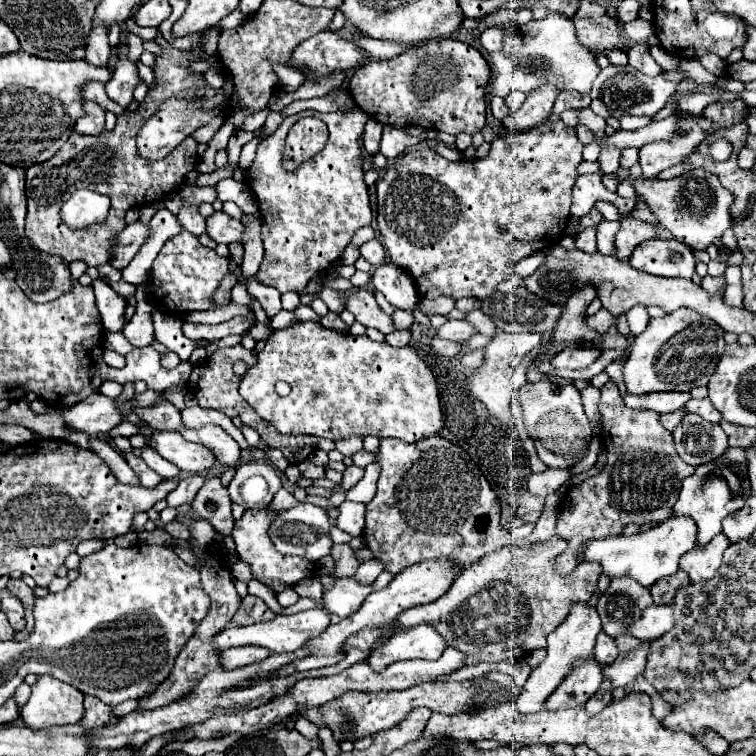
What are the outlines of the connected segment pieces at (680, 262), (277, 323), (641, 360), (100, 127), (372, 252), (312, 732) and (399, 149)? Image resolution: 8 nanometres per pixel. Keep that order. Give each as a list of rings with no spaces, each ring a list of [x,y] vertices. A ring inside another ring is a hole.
[[[647,240],[633,250],[629,264],[641,272],[667,278],[691,278],[695,272],[693,250],[679,240]]]
[[[279,312],[273,320],[271,320],[271,326],[275,328],[275,330],[281,330],[281,328],[289,328],[289,326],[293,326],[297,320],[295,320],[295,314],[293,312]]]
[[[681,308],[675,310],[663,318],[651,318],[647,324],[647,330],[639,336],[635,336],[635,342],[631,346],[631,354],[625,360],[623,378],[629,394],[649,394],[649,392],[663,392],[663,390],[677,390],[677,392],[691,392],[693,386],[707,386],[709,378],[713,376],[717,368],[717,360],[723,356],[723,328],[709,320],[707,316],[701,316],[693,310]]]
[[[91,100],[85,102],[85,110],[87,110],[87,116],[75,122],[75,130],[79,134],[89,134],[89,136],[101,134],[105,130],[105,110]]]
[[[371,240],[371,242],[365,242],[361,246],[361,256],[371,264],[371,266],[379,266],[383,264],[383,258],[385,258],[385,250],[381,246],[379,240]]]
[[[299,718],[297,722],[295,722],[295,730],[299,732],[299,734],[303,734],[305,738],[317,738],[317,726],[311,722],[311,720],[307,720],[307,718]]]
[[[385,126],[383,128],[383,138],[379,142],[379,154],[383,154],[385,158],[397,158],[401,156],[407,148],[415,146],[413,136],[405,134],[403,128],[395,128],[395,126]]]

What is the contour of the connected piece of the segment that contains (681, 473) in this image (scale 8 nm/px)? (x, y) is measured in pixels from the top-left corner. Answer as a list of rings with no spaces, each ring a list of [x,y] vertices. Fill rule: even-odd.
[[[611,380],[601,388],[599,412],[601,442],[607,452],[607,464],[601,474],[573,486],[561,500],[557,534],[569,544],[569,548],[555,560],[555,572],[561,576],[567,576],[579,564],[581,548],[571,546],[581,546],[591,538],[619,536],[629,522],[647,524],[667,520],[673,504],[677,502],[683,478],[695,472],[693,466],[685,464],[677,456],[669,430],[665,430],[659,422],[659,414],[627,408],[621,400],[619,388]]]

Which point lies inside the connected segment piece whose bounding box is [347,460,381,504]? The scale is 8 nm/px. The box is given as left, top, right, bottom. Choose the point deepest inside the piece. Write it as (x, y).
(364, 490)

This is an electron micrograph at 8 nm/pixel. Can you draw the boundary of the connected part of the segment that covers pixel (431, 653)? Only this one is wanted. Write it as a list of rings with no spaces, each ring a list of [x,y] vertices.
[[[421,624],[395,634],[391,640],[387,640],[387,644],[377,648],[377,652],[369,656],[369,666],[375,672],[383,672],[385,666],[399,660],[413,660],[413,658],[437,660],[443,654],[445,646],[447,646],[445,640],[437,634],[433,626]]]

